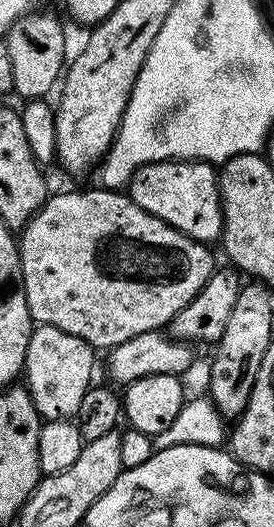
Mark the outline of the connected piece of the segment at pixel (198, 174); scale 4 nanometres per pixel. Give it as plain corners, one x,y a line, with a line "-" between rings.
159,160
131,175
129,195
141,210
161,218
181,234
208,246
223,234
223,211
216,165
205,160

